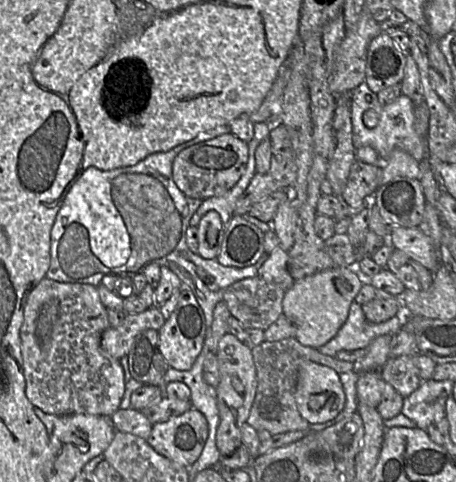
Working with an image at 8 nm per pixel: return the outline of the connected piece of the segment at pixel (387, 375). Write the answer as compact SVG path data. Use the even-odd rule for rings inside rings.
M409 355L389 358L379 370L379 375L403 398L414 392L422 382L414 366L414 356Z

